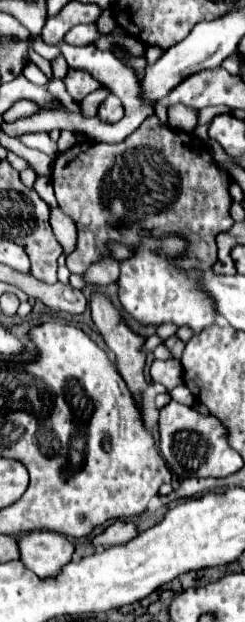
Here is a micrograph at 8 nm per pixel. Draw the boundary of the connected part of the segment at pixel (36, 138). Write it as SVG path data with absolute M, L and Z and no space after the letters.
M27 133L27 135L21 135L19 137L21 143L25 143L27 147L31 149L39 149L47 155L55 155L57 153L57 143L51 141L49 133Z

